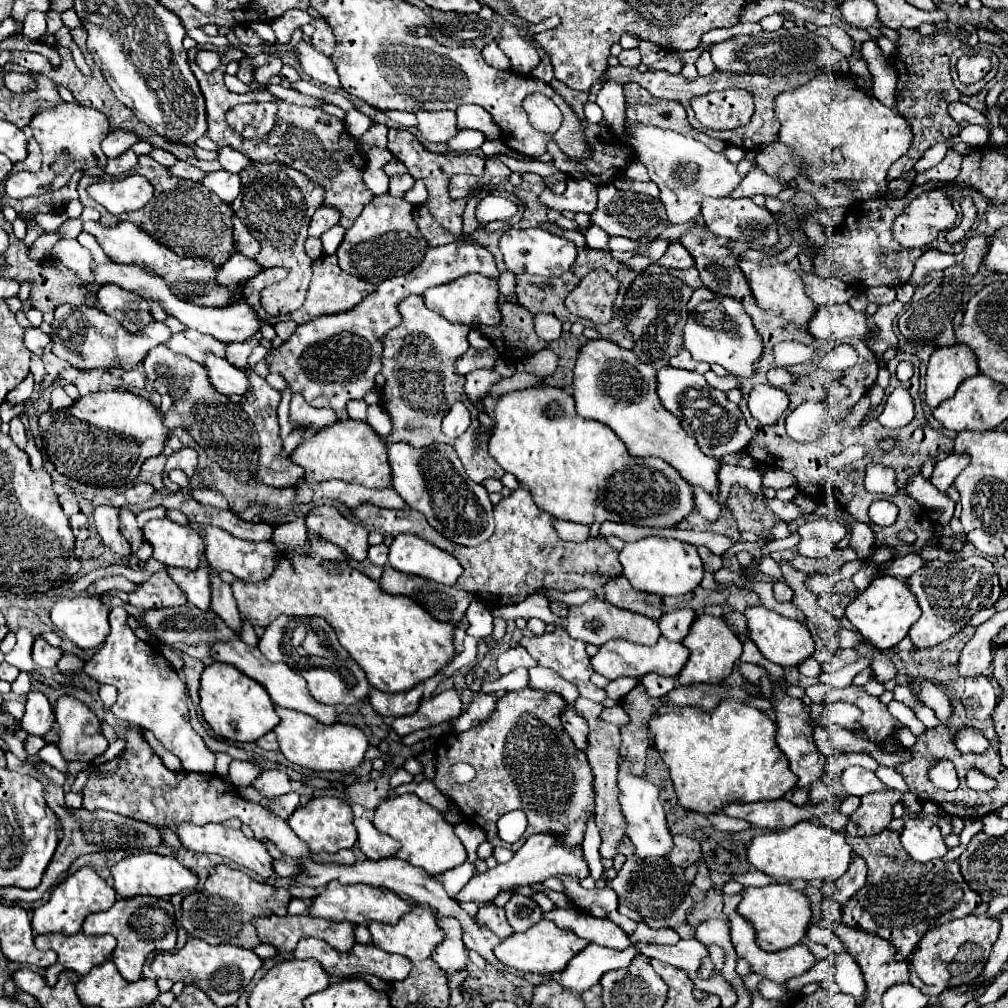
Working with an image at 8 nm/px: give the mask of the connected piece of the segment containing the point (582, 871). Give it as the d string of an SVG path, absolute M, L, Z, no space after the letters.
M533 835L531 839L525 841L525 845L513 855L513 859L509 863L503 863L503 865L497 865L495 869L489 869L485 873L479 873L475 875L457 895L455 899L459 903L467 903L467 901L475 901L479 905L485 905L485 903L491 903L499 893L503 891L515 891L517 887L523 887L523 885L533 885L533 883L543 883L545 879L551 879L551 877L561 877L561 875L571 875L571 877L587 877L589 875L589 867L587 867L587 861L583 857L583 851L581 847L579 849L569 849L561 843L561 839L555 839L553 835Z

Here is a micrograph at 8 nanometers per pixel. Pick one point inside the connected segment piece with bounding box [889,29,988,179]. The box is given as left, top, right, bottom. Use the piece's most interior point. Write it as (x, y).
(925, 88)

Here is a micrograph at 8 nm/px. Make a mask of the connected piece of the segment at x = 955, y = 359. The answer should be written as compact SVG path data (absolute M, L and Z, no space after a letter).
M967 345L939 347L933 351L927 373L925 373L925 401L935 409L941 401L955 395L957 387L967 379L977 375L977 359Z

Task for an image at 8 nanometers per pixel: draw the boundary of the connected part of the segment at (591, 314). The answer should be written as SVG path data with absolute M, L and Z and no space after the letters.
M596 269L565 297L565 307L581 319L609 323L619 287L620 283L609 273Z

